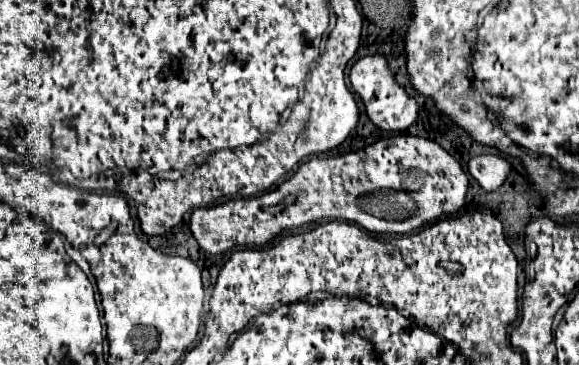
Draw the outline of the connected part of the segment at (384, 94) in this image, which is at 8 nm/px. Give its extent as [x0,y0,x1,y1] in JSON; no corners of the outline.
[349,55,419,131]

